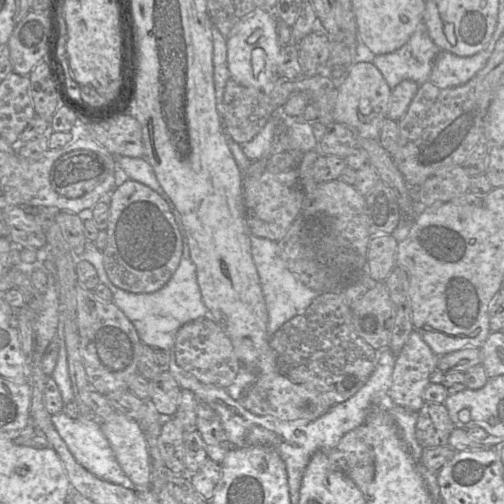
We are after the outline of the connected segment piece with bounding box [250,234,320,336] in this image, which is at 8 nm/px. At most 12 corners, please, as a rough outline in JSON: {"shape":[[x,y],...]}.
{"shape":[[250,234],[267,307],[267,331],[305,311],[320,293],[288,269],[276,241]]}

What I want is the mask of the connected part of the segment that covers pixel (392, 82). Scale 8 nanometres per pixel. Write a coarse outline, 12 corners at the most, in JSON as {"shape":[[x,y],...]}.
{"shape":[[422,21],[405,45],[375,55],[391,89],[429,81],[439,51]]}

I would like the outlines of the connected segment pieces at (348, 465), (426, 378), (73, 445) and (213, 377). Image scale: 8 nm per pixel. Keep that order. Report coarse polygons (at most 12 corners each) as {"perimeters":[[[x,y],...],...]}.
{"perimeters":[[[362,424],[327,452],[367,498],[375,456]],[[413,330],[396,356],[391,403],[418,412],[438,357]],[[95,417],[51,420],[94,476],[133,489]],[[210,317],[184,324],[176,363],[227,388],[242,364]]]}

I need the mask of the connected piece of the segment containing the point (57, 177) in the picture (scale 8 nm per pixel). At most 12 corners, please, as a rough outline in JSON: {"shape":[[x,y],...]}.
{"shape":[[74,150],[55,161],[50,183],[75,199],[108,174],[102,155]]}

